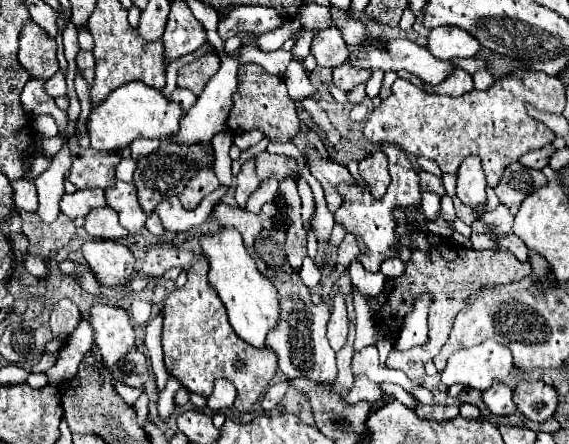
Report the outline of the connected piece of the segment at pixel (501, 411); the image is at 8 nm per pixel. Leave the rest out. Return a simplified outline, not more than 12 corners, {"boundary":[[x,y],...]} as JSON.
{"boundary":[[503,382],[485,390],[483,400],[497,416],[517,412],[513,390]]}

